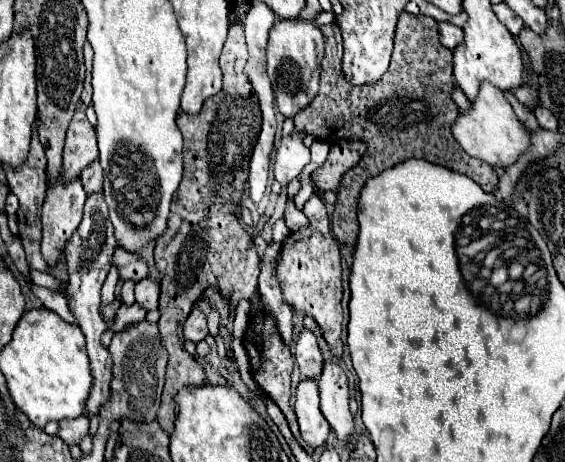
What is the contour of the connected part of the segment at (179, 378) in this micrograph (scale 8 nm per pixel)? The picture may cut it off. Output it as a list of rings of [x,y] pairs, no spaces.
[[[240,23],[230,25],[228,29],[228,39],[224,43],[224,51],[220,57],[220,69],[224,75],[224,85],[222,91],[216,93],[214,97],[206,99],[206,103],[202,105],[202,111],[198,115],[188,115],[184,111],[178,111],[176,115],[176,123],[178,129],[182,131],[184,137],[184,175],[180,181],[180,187],[176,191],[176,195],[172,197],[172,209],[170,209],[170,217],[168,217],[168,227],[164,231],[164,235],[160,235],[160,239],[156,239],[156,247],[154,247],[154,259],[156,259],[156,267],[162,275],[160,287],[160,337],[162,337],[162,345],[168,351],[168,365],[166,365],[166,377],[164,377],[164,393],[162,393],[162,405],[158,411],[158,423],[162,425],[162,429],[170,435],[172,433],[172,423],[174,423],[174,395],[178,393],[178,389],[186,387],[186,385],[202,385],[204,379],[204,369],[198,367],[198,363],[194,361],[192,355],[188,355],[188,351],[182,347],[182,325],[184,319],[188,317],[194,301],[202,295],[202,291],[206,287],[210,287],[210,281],[216,281],[214,285],[220,287],[222,291],[228,293],[230,305],[236,307],[238,299],[256,299],[256,279],[260,273],[260,261],[256,255],[256,247],[252,247],[252,237],[242,229],[240,219],[238,219],[238,201],[242,197],[246,179],[248,179],[248,163],[250,163],[250,155],[254,151],[256,139],[258,139],[258,131],[260,131],[260,103],[256,101],[256,93],[252,91],[252,85],[248,83],[248,77],[244,75],[244,63],[248,61],[248,51],[246,51],[246,43],[244,43],[244,29]]]

